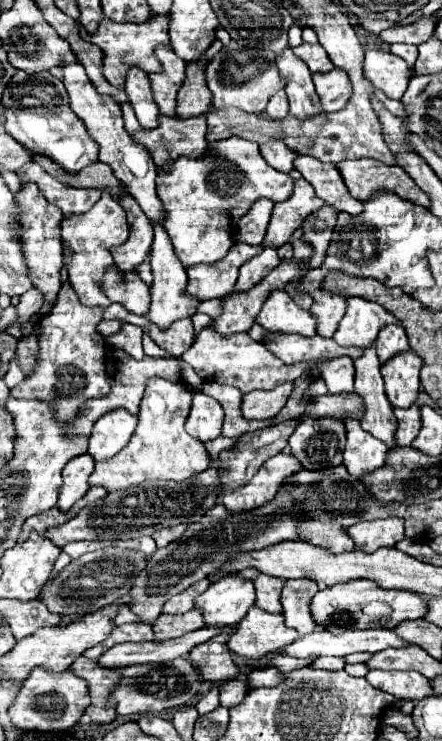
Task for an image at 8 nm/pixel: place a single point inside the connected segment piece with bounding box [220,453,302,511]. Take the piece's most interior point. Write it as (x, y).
(262, 486)

